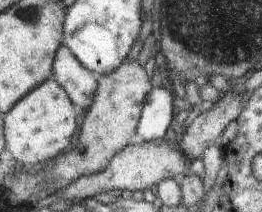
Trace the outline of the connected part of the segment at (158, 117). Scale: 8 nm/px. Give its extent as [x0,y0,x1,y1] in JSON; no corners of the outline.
[138,85,174,141]

